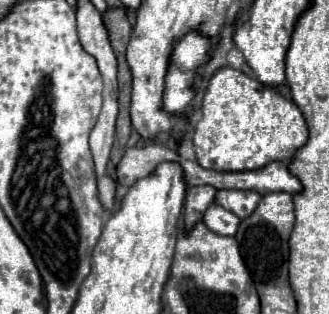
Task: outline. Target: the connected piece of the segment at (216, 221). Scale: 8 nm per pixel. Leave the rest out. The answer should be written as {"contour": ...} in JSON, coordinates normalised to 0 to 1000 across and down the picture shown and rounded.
{"contour":[[[644,653],[620,685],[620,717],[663,748],[717,748],[729,697],[669,653]]]}

